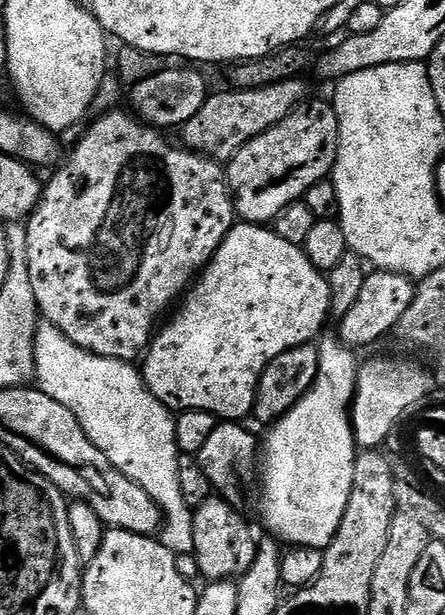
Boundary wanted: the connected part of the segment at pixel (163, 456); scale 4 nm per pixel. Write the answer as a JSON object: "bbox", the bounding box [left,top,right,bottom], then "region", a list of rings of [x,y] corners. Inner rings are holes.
{"bbox":[34,320,194,554],"region":[[[40,320],[35,331],[34,380],[39,390],[49,395],[49,399],[57,399],[61,407],[69,407],[77,423],[81,423],[81,431],[89,435],[93,447],[97,447],[97,451],[101,451],[105,459],[109,459],[109,463],[113,463],[113,467],[121,471],[121,475],[133,479],[133,483],[137,483],[137,487],[144,489],[153,499],[153,503],[157,503],[165,522],[157,534],[163,546],[173,554],[194,553],[193,513],[187,508],[185,499],[181,496],[181,482],[177,479],[180,451],[175,434],[176,414],[151,394],[143,381],[142,372],[130,361],[109,359],[77,347],[77,343],[61,335],[57,327],[53,327],[48,321]]]}

